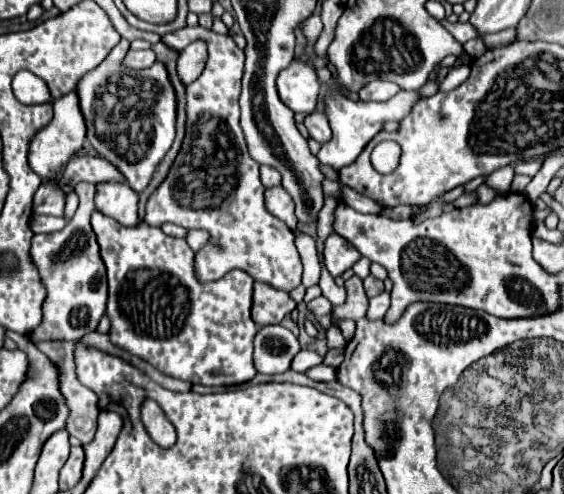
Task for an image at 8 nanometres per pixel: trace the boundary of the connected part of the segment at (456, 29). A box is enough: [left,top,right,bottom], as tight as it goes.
[440,18,479,43]

